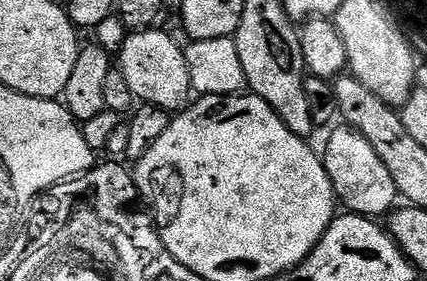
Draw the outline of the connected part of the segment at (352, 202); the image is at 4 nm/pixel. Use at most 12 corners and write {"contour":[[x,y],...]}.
{"contour":[[347,123],[322,148],[337,202],[380,219],[394,178],[370,139]]}

